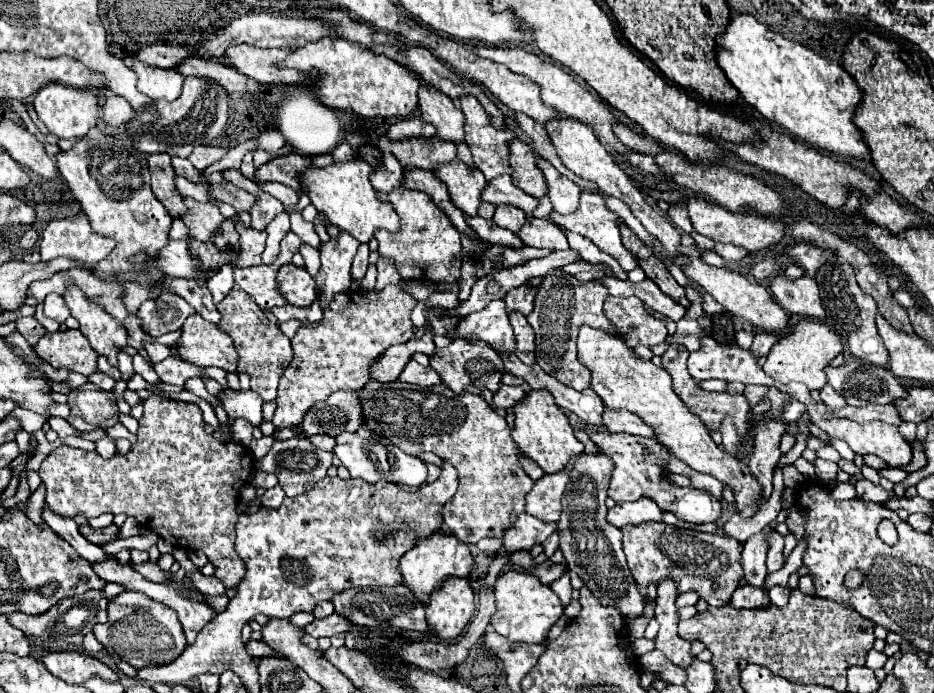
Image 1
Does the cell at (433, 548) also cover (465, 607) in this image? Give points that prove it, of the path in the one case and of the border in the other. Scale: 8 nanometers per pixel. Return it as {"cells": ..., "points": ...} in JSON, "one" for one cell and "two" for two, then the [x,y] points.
{"cells":"two","points":[[425,605],[430,602],[431,594],[437,588],[440,588],[445,580],[452,577],[471,578]]}

